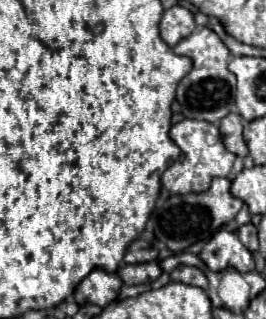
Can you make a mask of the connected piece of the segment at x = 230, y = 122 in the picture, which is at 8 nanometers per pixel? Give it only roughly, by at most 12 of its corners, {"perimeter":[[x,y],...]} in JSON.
{"perimeter":[[238,113],[220,123],[226,149],[238,157],[248,155]]}

